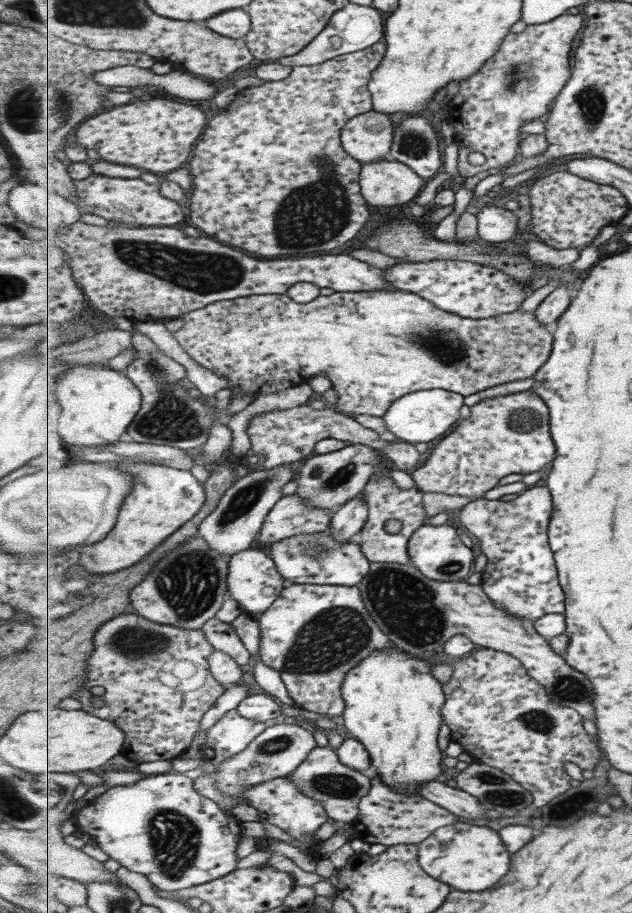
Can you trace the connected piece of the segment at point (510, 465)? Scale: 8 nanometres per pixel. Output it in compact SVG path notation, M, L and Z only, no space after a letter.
M529 389L483 401L477 407L470 408L471 415L455 426L452 432L433 448L425 464L411 474L416 486L424 493L441 492L451 496L480 499L489 490L497 488L501 478L509 474L524 475L539 472L555 460L557 447L550 426L550 410L539 394Z

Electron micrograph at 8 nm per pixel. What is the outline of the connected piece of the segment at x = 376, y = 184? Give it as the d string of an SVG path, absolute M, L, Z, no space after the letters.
M385 160L362 166L360 185L364 201L374 209L378 206L399 206L415 200L426 182L408 165Z

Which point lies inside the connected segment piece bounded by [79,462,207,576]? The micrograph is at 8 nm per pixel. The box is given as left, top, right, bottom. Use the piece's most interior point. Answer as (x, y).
(165, 498)

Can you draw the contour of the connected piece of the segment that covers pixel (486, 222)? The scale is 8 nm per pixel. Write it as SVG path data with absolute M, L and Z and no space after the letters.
M488 204L477 213L477 218L479 235L484 241L488 243L515 241L515 236L519 232L519 218L514 211Z

